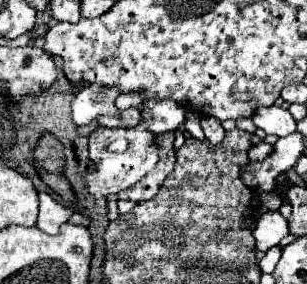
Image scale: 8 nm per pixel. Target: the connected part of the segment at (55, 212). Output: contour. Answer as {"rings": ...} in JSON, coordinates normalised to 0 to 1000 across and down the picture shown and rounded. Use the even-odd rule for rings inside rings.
{"rings":[[[130,676],[130,746],[117,796],[143,810],[150,824],[182,824],[195,789],[208,789],[235,761],[235,739],[202,725],[189,704],[176,704],[163,683]]]}

